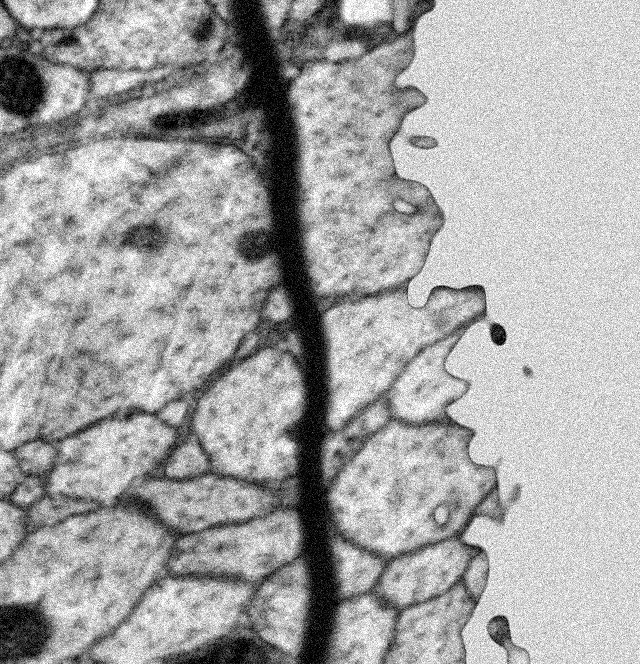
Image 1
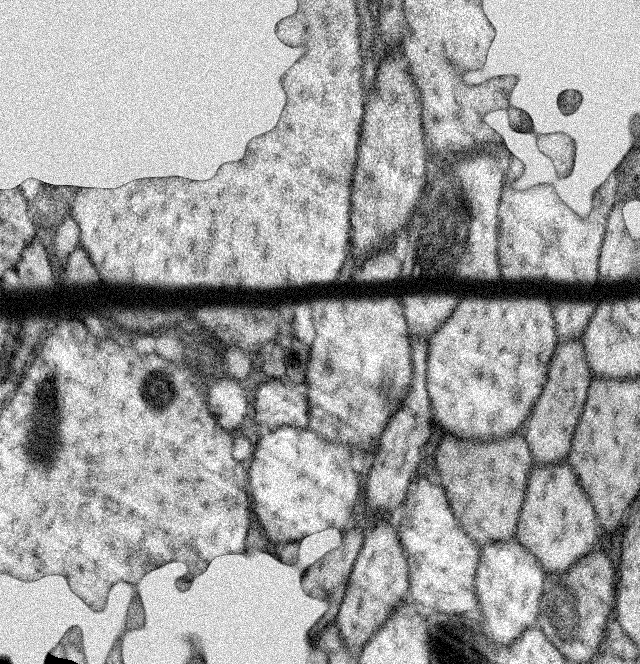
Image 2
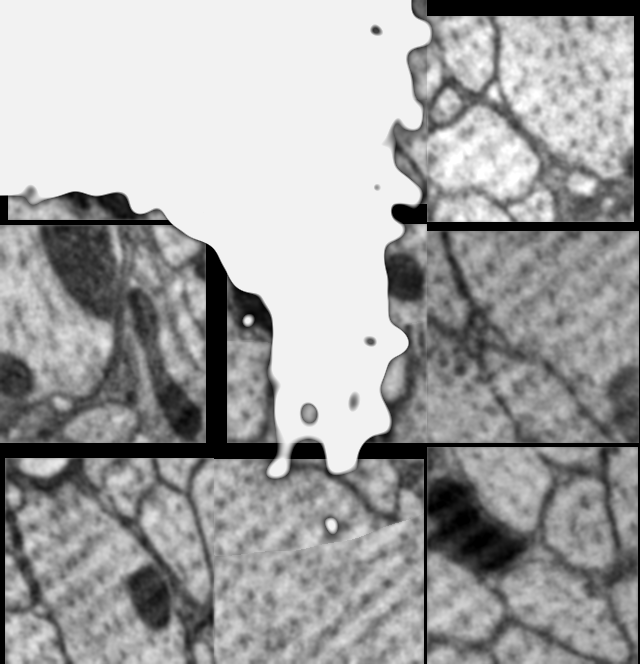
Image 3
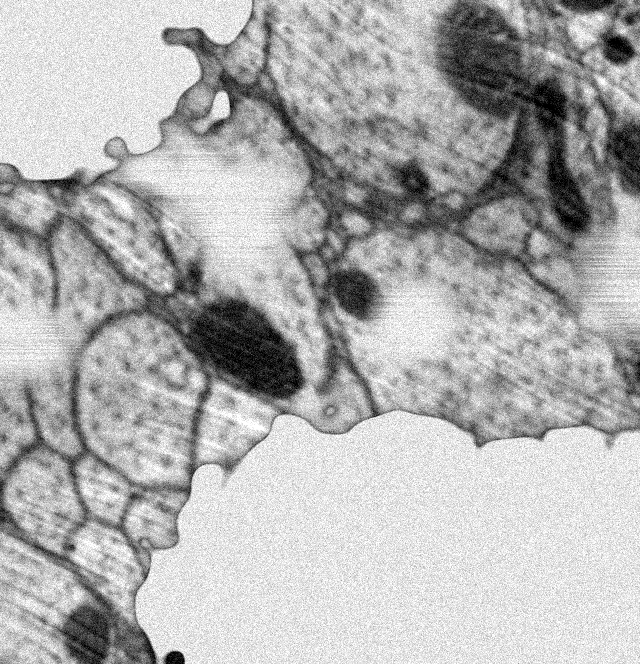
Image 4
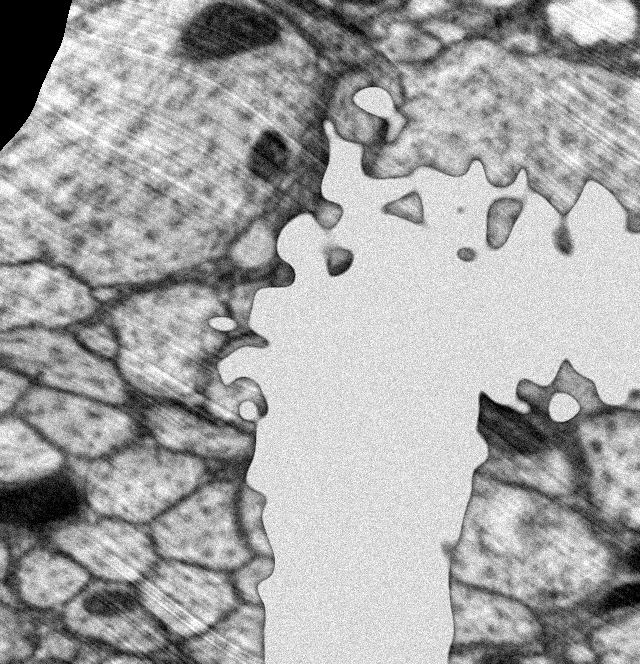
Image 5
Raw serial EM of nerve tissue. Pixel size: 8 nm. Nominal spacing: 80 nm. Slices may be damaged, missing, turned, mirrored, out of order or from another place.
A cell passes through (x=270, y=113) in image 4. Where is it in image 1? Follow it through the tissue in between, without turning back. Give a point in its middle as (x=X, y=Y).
(x=260, y=420)

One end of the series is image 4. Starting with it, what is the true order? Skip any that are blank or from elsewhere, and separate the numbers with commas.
4, 3, 5, 2, 1

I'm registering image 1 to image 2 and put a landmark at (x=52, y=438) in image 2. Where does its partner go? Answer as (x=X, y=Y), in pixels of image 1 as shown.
(x=130, y=190)

